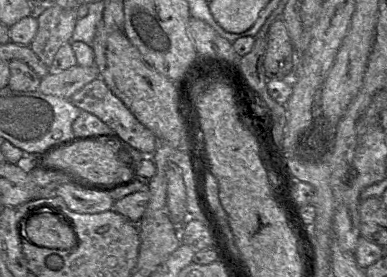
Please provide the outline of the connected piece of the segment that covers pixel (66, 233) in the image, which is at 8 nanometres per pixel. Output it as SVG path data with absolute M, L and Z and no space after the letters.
M43 212L31 216L25 226L28 240L36 246L68 250L76 246L77 237L61 213Z

